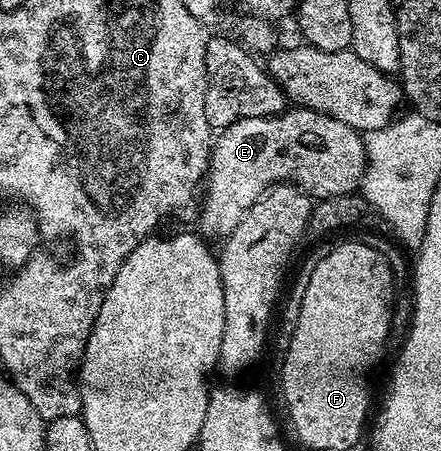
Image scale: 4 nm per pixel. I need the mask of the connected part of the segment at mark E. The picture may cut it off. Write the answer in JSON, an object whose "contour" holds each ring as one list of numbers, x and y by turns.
{"contour":[[287,108,278,117,236,120,231,126,222,129,211,147,205,181,201,186,203,207,199,210,200,228,198,229,204,235,231,234,233,228,237,228,241,216,249,212,251,205,265,191,280,184,294,184,315,200,356,193,360,189,363,173,367,167,367,153,363,147,363,139,364,135,360,131,349,128,349,124,341,120,333,120,316,110]]}

